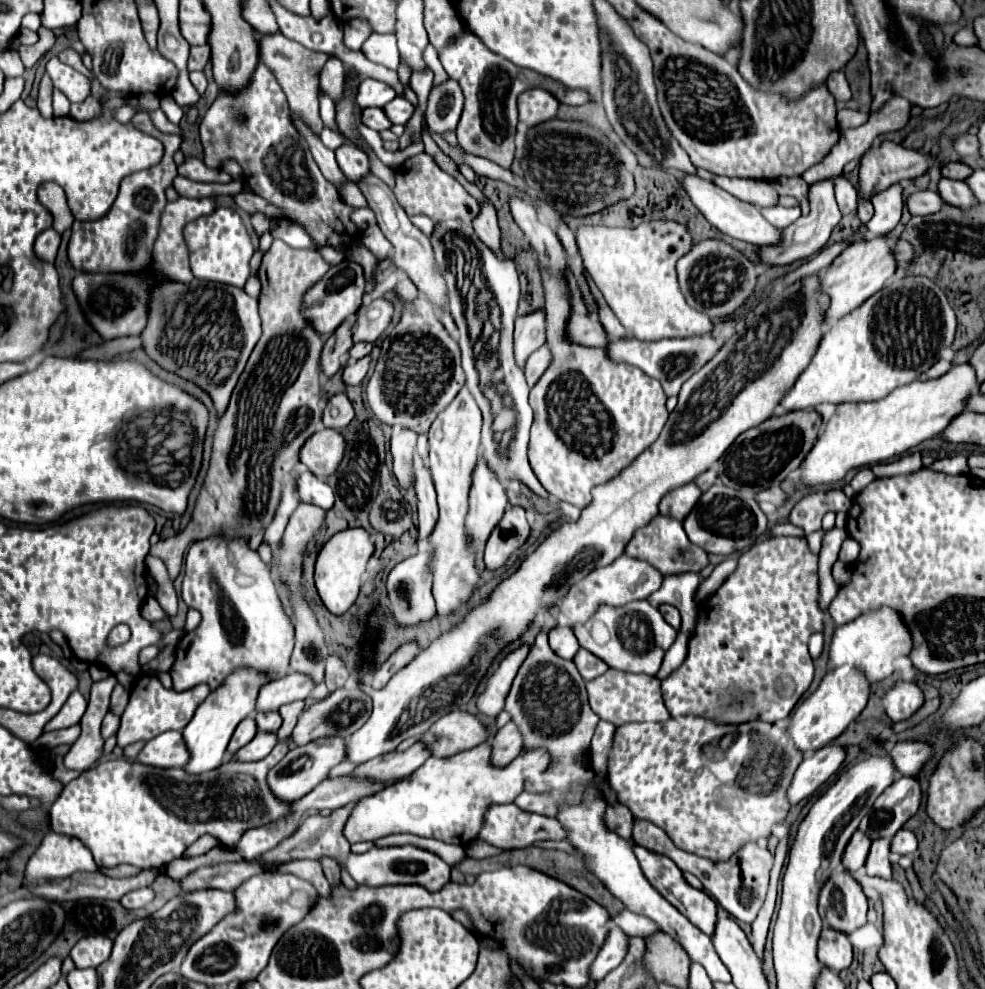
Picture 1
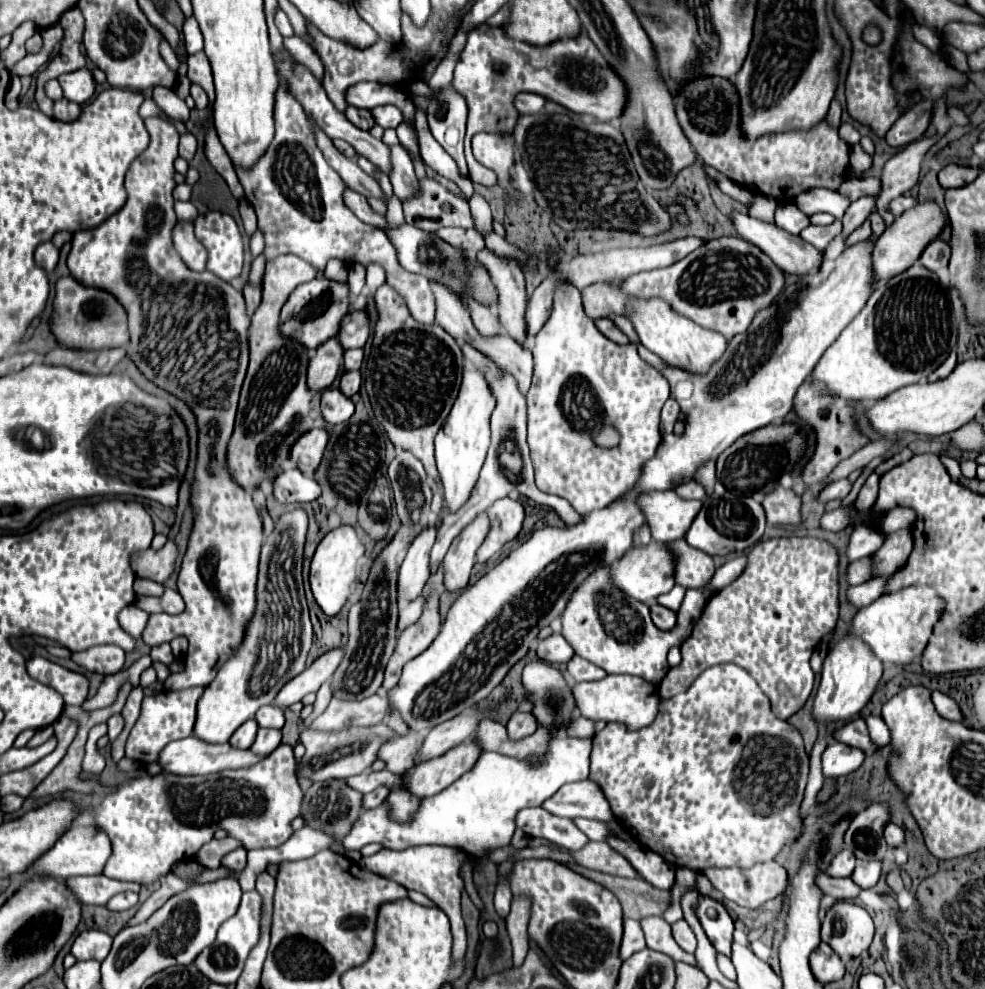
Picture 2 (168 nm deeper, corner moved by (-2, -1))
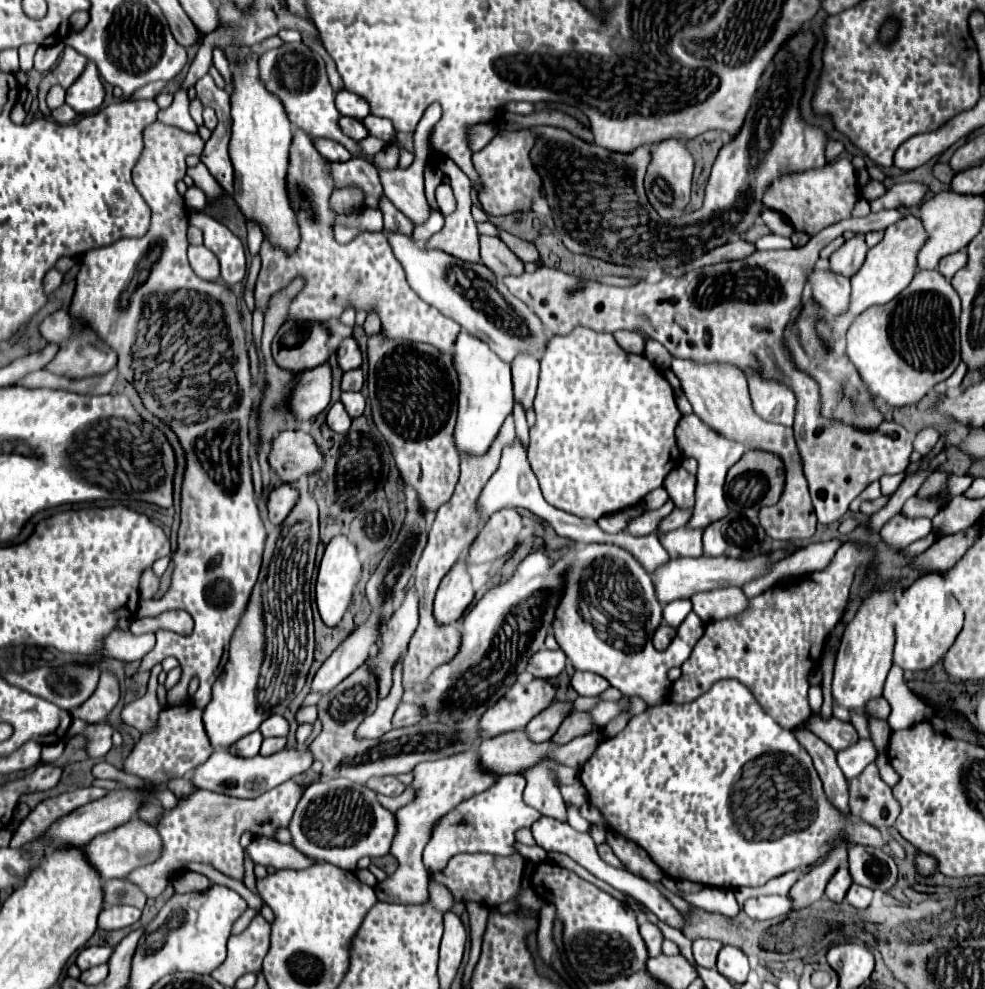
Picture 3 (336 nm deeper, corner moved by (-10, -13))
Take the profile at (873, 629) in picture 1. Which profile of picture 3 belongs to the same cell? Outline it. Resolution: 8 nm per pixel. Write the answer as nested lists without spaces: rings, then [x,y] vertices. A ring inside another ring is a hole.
[[[922,575],[916,579],[902,595],[898,603],[900,617],[894,625],[896,645],[894,645],[894,665],[904,671],[922,671],[938,663],[944,653],[950,649],[958,633],[962,631],[964,613],[958,607],[958,601],[946,591],[942,575]]]

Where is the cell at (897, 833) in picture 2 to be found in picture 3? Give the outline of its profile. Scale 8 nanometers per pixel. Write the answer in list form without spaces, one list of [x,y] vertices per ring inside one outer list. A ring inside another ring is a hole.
[[[724,679],[724,681],[714,683],[704,695],[700,695],[692,703],[674,705],[672,701],[666,701],[662,705],[656,705],[654,709],[648,707],[638,717],[632,717],[632,721],[616,737],[610,737],[610,739],[602,741],[602,745],[598,745],[598,749],[594,751],[594,757],[590,757],[590,761],[586,761],[586,765],[580,769],[580,781],[584,783],[584,787],[588,791],[590,803],[602,811],[606,821],[620,835],[628,837],[630,841],[634,841],[642,849],[646,849],[646,853],[666,873],[666,877],[672,877],[676,881],[688,879],[694,883],[724,887],[724,889],[762,887],[772,877],[778,877],[786,871],[804,869],[804,867],[812,865],[816,859],[826,857],[826,853],[830,851],[830,841],[834,841],[834,837],[838,837],[838,833],[846,833],[846,837],[850,837],[852,843],[872,845],[872,847],[880,847],[880,849],[888,845],[876,827],[862,823],[862,821],[852,821],[850,817],[842,817],[840,813],[834,813],[834,807],[824,797],[822,781],[812,765],[812,757],[808,755],[808,751],[798,743],[794,733],[790,733],[788,729],[782,729],[774,719],[770,719],[770,715],[754,699],[752,691],[736,679]]]

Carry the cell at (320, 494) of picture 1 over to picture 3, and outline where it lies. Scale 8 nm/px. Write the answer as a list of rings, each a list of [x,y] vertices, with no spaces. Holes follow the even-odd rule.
[[[282,483],[280,487],[276,487],[268,497],[270,521],[280,525],[288,517],[288,513],[294,509],[296,503],[298,503],[298,489],[296,487],[292,487],[290,483]]]

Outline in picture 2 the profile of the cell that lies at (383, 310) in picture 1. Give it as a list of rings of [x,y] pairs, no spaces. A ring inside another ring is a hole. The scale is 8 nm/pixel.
[[[354,311],[342,319],[338,341],[344,351],[358,349],[358,347],[364,347],[368,335],[370,335],[370,321],[366,311]]]

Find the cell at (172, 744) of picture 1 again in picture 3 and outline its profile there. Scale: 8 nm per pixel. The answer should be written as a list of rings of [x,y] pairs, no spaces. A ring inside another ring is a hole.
[[[226,749],[214,751],[204,763],[200,763],[198,767],[194,767],[194,775],[192,775],[192,783],[196,789],[208,789],[208,791],[216,791],[216,793],[224,793],[224,795],[234,795],[234,797],[258,797],[262,793],[266,793],[268,789],[296,777],[302,771],[308,771],[312,765],[312,757],[310,751],[298,751],[298,749],[282,749],[270,757],[236,757],[232,753],[228,753]]]

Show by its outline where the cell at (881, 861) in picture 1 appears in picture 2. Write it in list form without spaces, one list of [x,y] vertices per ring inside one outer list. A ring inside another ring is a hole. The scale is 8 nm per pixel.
[[[878,861],[860,863],[852,873],[852,881],[862,889],[874,887],[878,883],[878,879],[880,879],[880,863]]]

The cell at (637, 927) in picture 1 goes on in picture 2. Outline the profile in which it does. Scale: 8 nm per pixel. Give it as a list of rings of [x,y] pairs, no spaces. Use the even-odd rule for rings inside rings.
[[[646,917],[646,919],[642,919],[640,923],[642,923],[644,935],[646,935],[646,945],[648,945],[650,949],[662,951],[662,953],[670,955],[670,957],[676,959],[676,961],[696,965],[694,954],[682,951],[682,949],[674,943],[670,925],[668,925],[664,919],[660,919],[660,917]]]

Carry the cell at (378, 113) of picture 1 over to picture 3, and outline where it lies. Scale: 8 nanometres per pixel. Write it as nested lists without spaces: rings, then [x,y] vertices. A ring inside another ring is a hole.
[[[342,117],[342,119],[340,119],[340,129],[342,129],[348,137],[352,137],[352,139],[356,139],[356,141],[362,141],[362,139],[368,137],[368,129],[364,127],[364,123],[358,121],[358,119],[354,119],[354,117]]]

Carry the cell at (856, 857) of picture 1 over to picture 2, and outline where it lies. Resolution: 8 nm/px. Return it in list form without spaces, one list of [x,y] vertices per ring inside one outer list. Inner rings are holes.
[[[844,849],[830,859],[830,865],[826,865],[824,873],[830,875],[830,877],[850,877],[852,871],[854,871],[854,865],[856,865],[854,853]]]

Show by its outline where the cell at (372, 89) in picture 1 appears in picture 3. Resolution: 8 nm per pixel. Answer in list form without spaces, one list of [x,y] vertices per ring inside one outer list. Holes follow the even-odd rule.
[[[346,89],[336,93],[336,109],[342,115],[348,115],[348,117],[354,117],[354,119],[360,119],[360,121],[370,115],[370,105],[362,97],[358,97],[358,95],[354,95]]]

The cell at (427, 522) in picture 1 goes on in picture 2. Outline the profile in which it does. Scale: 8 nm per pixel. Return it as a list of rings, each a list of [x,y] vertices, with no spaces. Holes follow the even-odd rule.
[[[424,529],[414,543],[410,545],[404,563],[400,565],[400,575],[398,575],[398,597],[404,601],[414,601],[428,577],[430,577],[430,549],[436,537],[436,529]]]

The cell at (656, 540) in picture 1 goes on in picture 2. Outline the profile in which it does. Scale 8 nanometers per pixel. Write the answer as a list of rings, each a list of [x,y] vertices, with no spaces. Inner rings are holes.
[[[684,539],[670,543],[676,553],[676,583],[684,589],[704,589],[714,577],[714,561],[710,555],[690,547]]]

